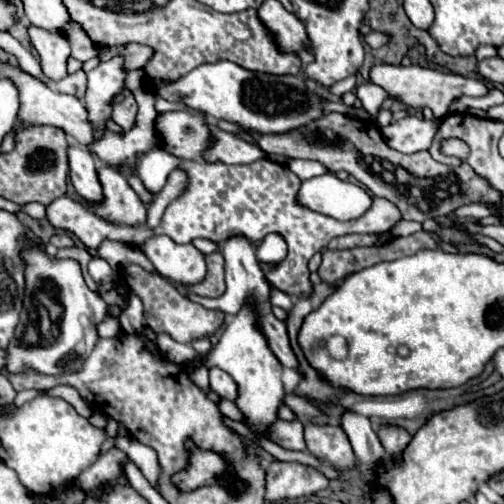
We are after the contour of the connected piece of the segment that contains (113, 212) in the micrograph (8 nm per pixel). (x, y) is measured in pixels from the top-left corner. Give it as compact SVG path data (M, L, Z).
M100 167L100 183L104 185L104 213L106 221L124 221L124 225L146 223L146 205L128 185L126 177L112 169Z

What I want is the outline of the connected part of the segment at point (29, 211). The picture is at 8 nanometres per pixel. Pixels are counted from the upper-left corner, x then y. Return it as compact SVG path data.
M26 203L26 205L22 205L22 213L26 213L26 215L30 215L30 217L34 217L34 219L44 219L46 217L46 205L42 205L42 203Z

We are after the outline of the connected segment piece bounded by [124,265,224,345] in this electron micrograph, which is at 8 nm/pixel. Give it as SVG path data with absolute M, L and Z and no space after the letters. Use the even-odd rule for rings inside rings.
M128 265L126 267L126 287L130 293L138 295L144 301L144 323L154 331L154 333L168 333L172 339L178 343L192 343L202 337L214 335L220 325L224 323L224 313L220 309L204 309L202 305L190 303L172 283L164 281L156 273L148 273L140 265Z

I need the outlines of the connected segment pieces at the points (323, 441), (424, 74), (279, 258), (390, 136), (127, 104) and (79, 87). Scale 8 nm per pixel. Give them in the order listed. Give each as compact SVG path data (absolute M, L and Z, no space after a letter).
M304 423L304 437L308 451L328 461L336 469L352 469L356 465L356 457L352 453L352 445L348 445L348 437L338 425L312 425Z
M376 65L370 71L370 81L386 89L390 97L400 101L406 107L414 109L424 109L430 107L434 111L436 119L442 119L448 113L450 101L454 101L460 95L470 95L470 97L482 97L488 95L488 85L480 79L472 77L462 77L462 75L452 75L452 73L442 73L430 67L404 67L404 65Z
M268 233L258 245L254 245L254 253L256 253L258 263L278 265L286 259L288 245L280 233Z
M408 115L396 123L390 123L388 127L382 127L380 131L392 149L411 154L424 151L432 145L432 139L438 131L438 123Z
M128 91L124 95L124 99L120 103L114 105L114 121L118 121L126 131L132 127L132 117L136 117L136 111L138 111L138 105L136 105L136 99L132 95L132 91Z
M80 69L76 71L76 77L66 77L62 81L58 81L54 85L56 91L60 93L68 93L68 95L74 95L74 97L84 97L84 89L86 89L86 73Z

